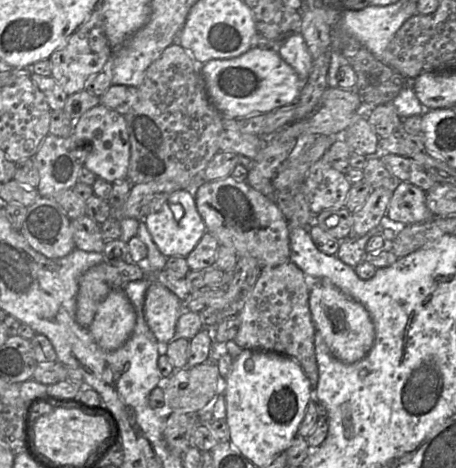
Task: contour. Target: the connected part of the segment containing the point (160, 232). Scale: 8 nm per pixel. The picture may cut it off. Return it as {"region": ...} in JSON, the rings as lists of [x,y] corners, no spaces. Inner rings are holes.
{"region":[[[180,189],[172,193],[143,221],[153,242],[166,257],[186,258],[207,232],[205,223],[197,210],[194,192],[191,189]]]}

